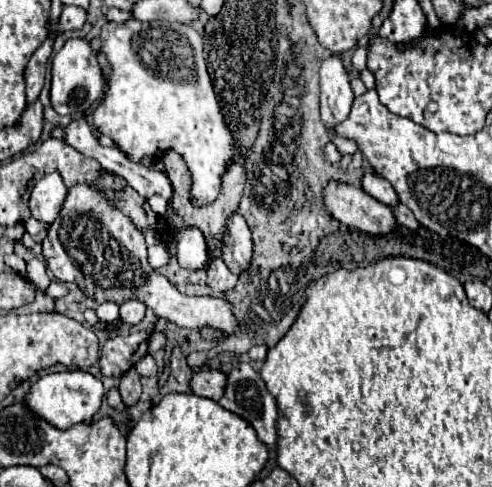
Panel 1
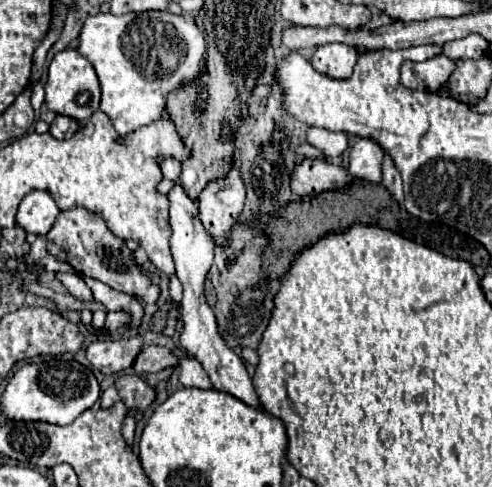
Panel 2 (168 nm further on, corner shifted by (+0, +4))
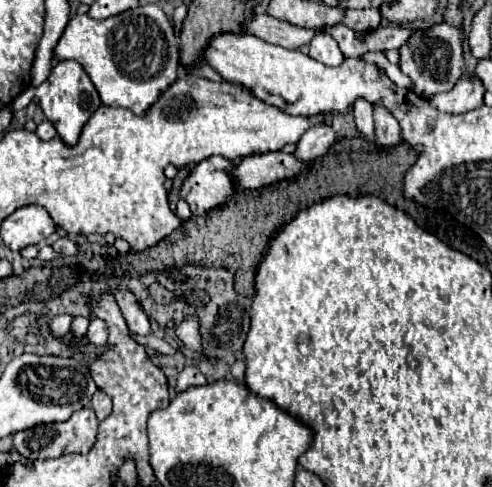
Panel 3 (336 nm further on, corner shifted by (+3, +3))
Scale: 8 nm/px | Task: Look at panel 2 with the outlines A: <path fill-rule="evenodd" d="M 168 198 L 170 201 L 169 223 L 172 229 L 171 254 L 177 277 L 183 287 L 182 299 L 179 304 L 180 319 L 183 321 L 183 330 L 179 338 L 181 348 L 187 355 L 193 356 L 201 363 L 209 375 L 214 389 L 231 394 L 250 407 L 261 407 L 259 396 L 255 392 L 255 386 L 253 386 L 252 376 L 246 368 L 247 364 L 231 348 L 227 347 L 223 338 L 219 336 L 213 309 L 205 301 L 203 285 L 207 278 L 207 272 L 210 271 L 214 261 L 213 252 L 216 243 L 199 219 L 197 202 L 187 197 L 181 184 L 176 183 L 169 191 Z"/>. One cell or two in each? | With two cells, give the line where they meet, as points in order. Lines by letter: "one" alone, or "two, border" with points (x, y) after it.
A: one

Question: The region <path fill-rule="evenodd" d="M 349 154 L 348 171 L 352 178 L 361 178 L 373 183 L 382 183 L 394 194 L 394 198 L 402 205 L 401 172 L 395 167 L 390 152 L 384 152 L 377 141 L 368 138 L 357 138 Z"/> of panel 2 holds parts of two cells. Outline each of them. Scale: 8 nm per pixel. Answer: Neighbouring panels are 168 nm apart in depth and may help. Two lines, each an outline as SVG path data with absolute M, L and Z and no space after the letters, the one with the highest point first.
M357 138L349 154L348 171L352 178L361 178L373 183L382 183L382 164L384 149L377 141L368 138Z
M384 152L380 170L382 170L382 185L388 188L394 194L394 198L402 205L404 193L402 190L401 172L395 167L394 158L390 155L390 152Z

